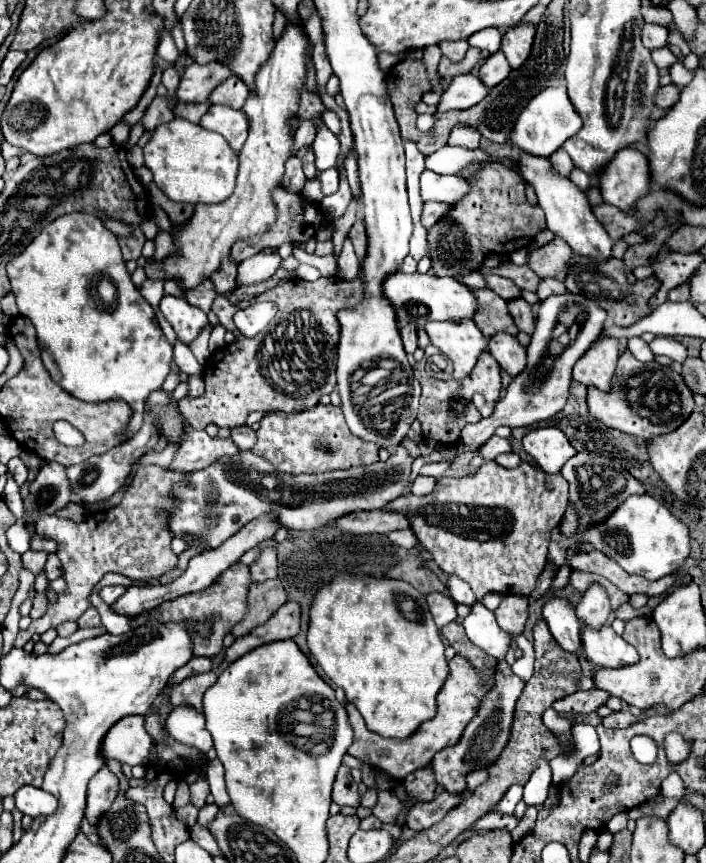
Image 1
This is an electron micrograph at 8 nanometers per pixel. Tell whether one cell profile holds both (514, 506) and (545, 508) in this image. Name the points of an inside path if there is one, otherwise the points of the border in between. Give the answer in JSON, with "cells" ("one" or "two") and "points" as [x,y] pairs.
{"cells":"one","points":[[530,516]]}

